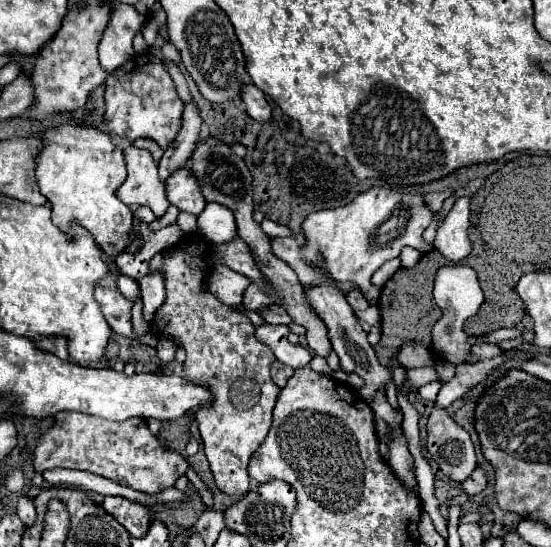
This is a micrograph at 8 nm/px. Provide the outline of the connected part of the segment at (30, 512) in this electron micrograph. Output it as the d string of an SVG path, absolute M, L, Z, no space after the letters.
M21 497L21 499L17 501L17 515L19 515L19 519L21 519L27 527L33 525L33 521L35 521L35 505L33 505L33 501L31 501L29 497Z

